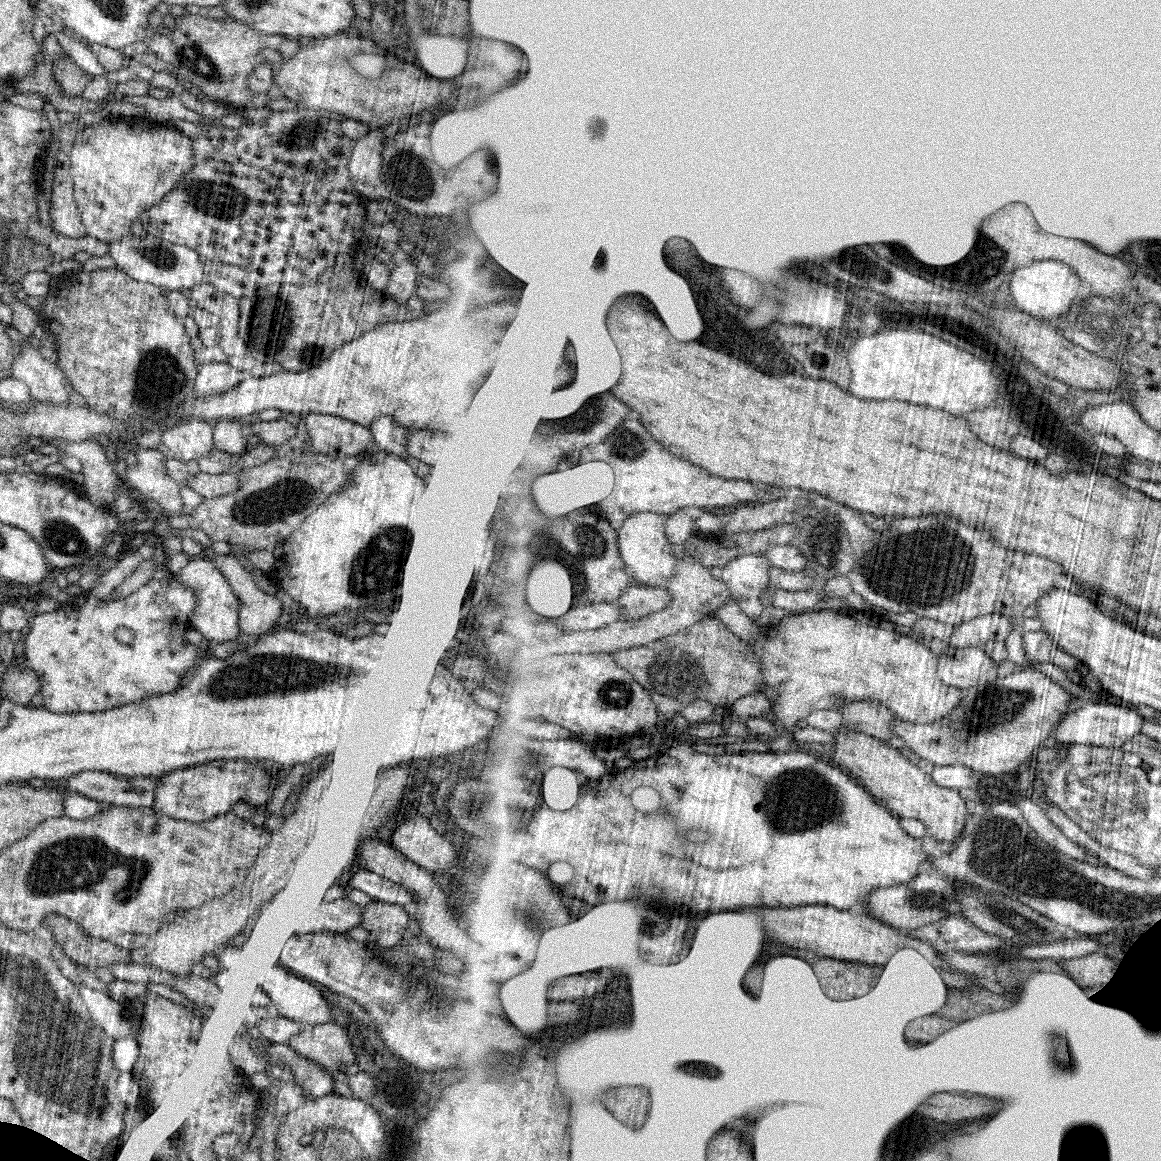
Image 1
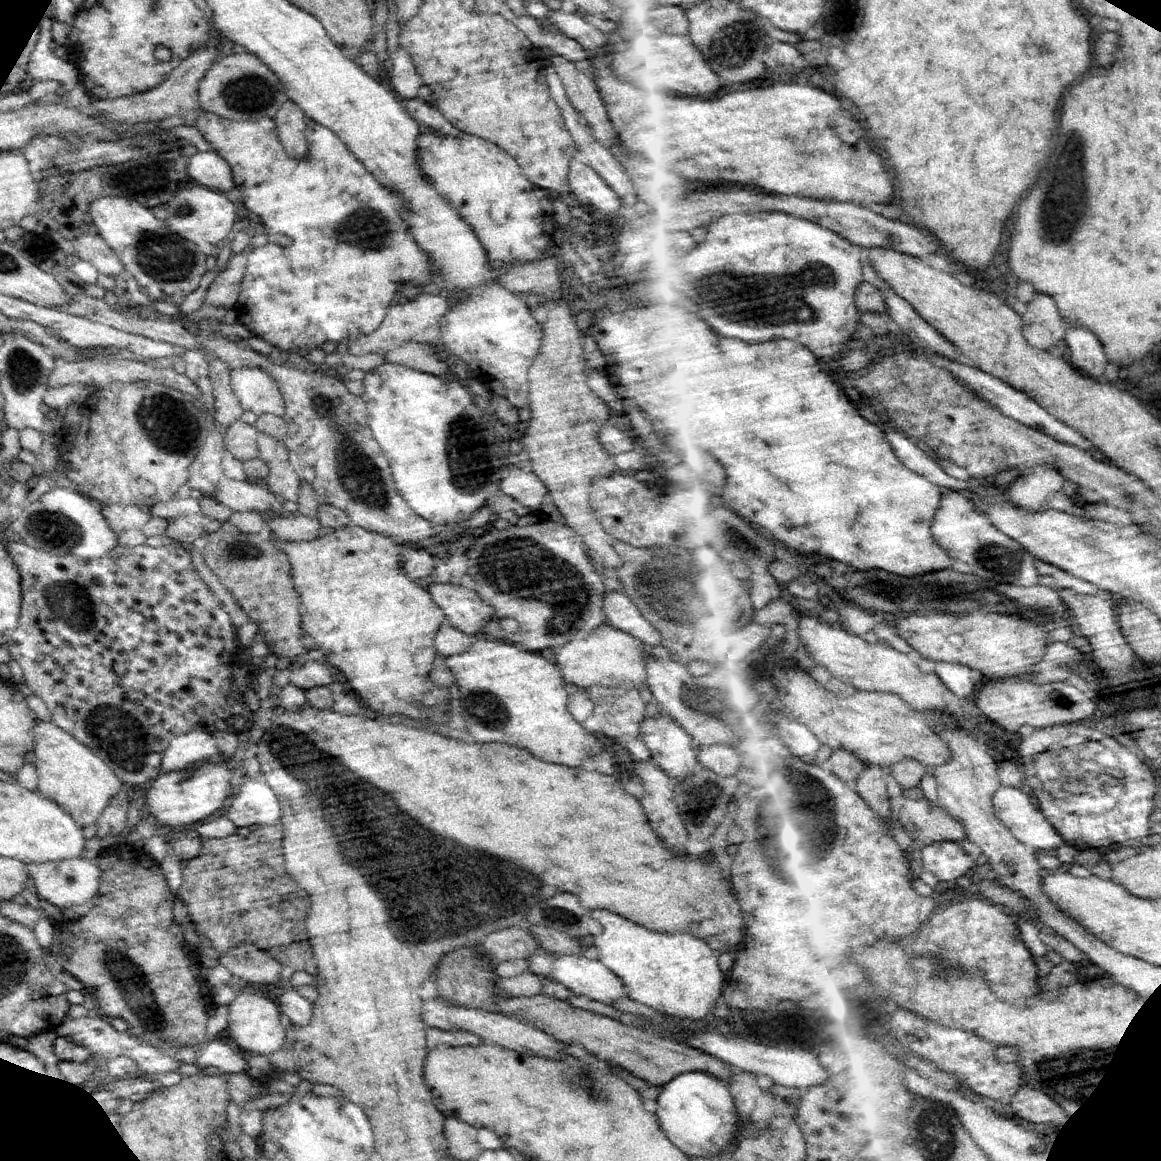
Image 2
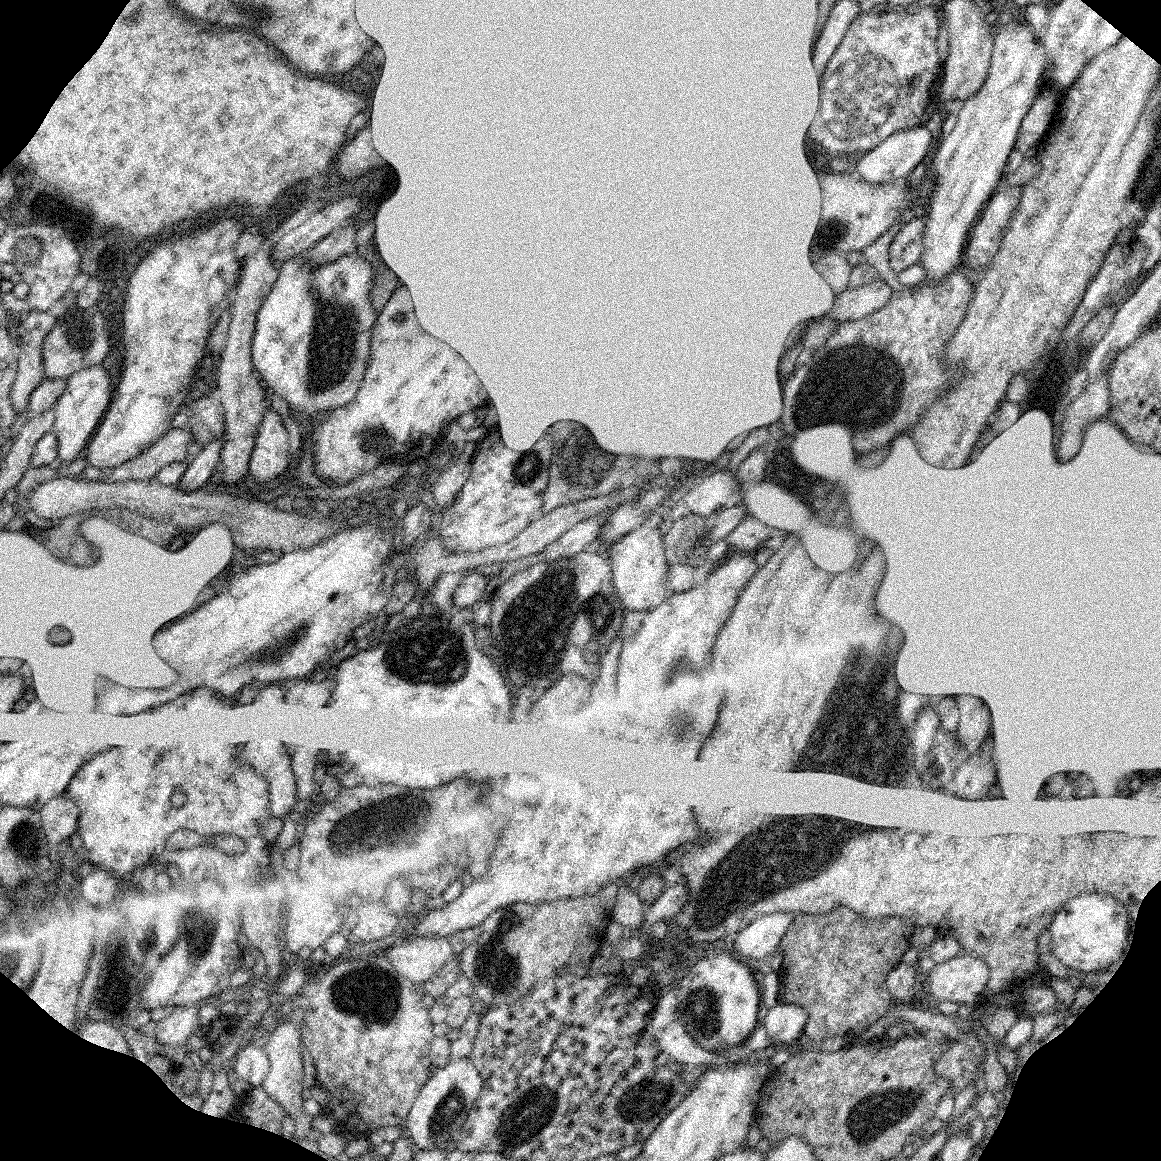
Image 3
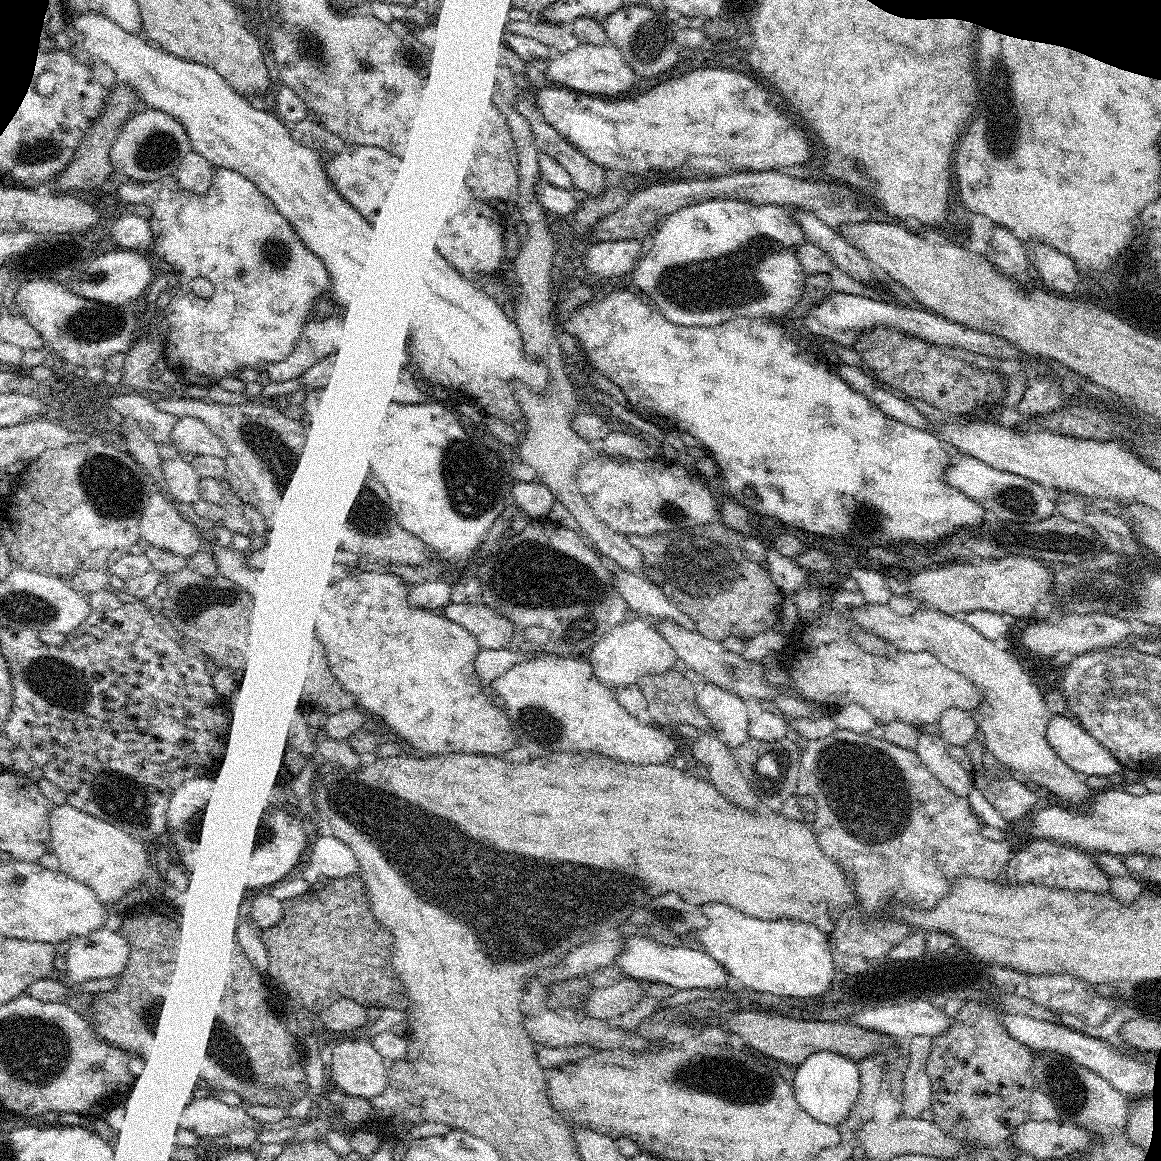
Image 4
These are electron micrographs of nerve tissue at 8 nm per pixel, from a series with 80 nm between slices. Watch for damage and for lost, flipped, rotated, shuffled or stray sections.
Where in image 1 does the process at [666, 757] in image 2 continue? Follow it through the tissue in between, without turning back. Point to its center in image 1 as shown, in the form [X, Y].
[746, 577]

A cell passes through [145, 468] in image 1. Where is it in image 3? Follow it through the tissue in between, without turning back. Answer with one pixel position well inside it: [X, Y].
[312, 916]

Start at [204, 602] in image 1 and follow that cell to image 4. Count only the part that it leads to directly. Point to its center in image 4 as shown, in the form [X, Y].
[321, 337]

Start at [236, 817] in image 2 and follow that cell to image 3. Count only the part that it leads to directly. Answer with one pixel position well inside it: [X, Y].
[758, 940]

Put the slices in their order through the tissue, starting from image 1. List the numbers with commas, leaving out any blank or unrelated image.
1, 3, 4, 2

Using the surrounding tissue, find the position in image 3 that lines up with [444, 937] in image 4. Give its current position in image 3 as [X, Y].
[863, 865]

